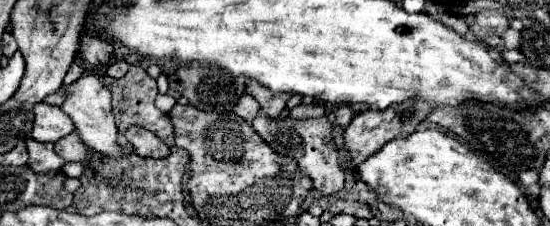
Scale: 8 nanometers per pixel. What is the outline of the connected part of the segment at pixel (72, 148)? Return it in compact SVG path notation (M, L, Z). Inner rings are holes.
M77 131L69 133L59 143L55 143L55 151L63 157L63 161L83 161L85 157L85 145L79 139Z

